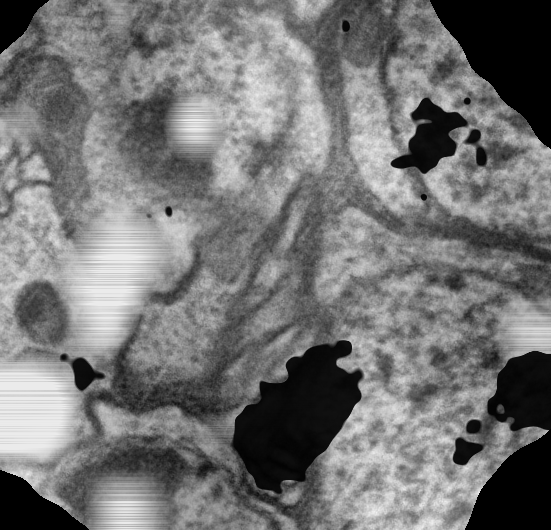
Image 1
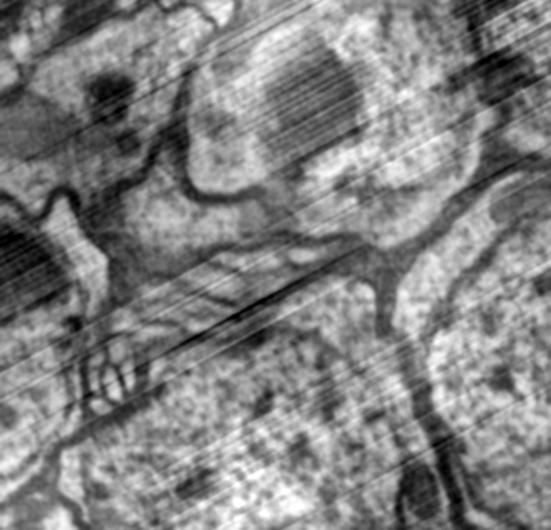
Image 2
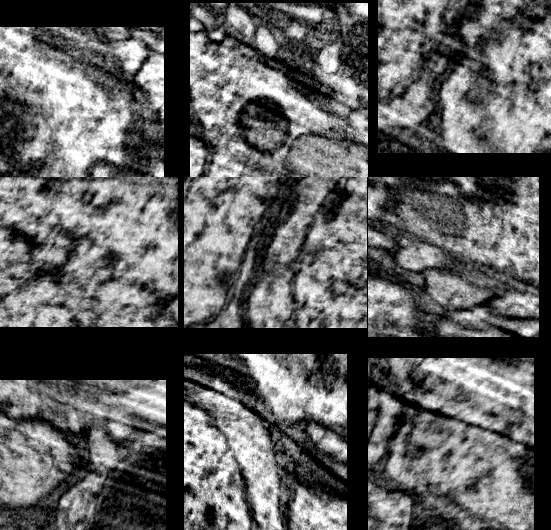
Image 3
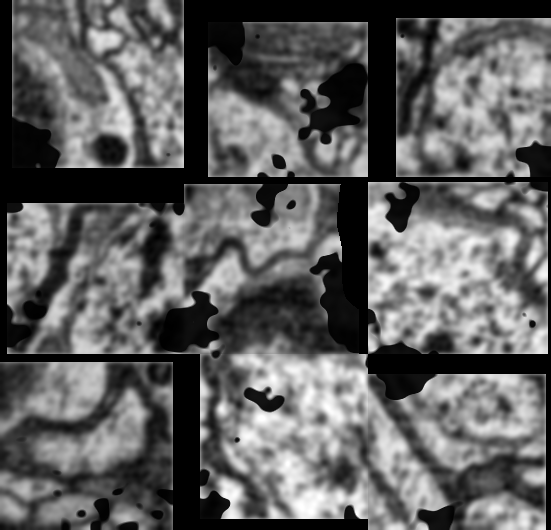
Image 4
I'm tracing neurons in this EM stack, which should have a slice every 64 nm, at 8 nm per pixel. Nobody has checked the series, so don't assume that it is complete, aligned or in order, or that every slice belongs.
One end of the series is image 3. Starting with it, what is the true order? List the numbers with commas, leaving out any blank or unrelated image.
3, 1, 2, 4

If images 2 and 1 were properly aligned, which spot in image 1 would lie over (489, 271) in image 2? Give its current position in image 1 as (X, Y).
(404, 100)

